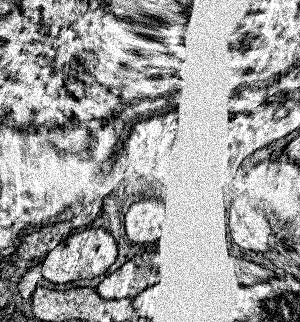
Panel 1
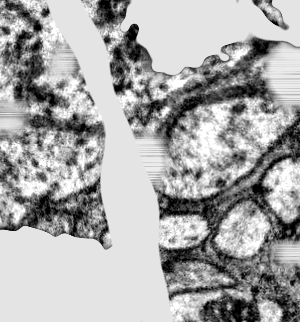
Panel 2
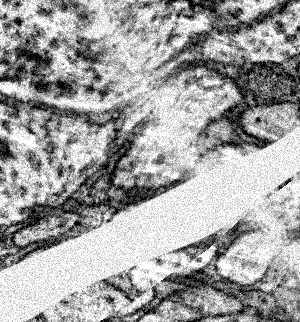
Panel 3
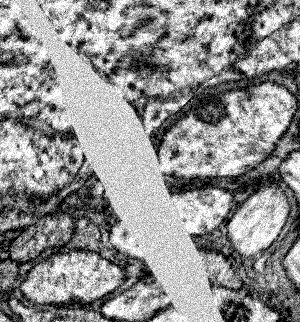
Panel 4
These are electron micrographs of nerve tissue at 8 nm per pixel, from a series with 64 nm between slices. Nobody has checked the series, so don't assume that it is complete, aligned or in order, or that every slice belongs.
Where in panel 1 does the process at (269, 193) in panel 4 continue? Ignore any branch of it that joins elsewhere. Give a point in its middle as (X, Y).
(245, 228)

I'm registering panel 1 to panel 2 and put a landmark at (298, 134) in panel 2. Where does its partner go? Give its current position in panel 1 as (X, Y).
(283, 141)

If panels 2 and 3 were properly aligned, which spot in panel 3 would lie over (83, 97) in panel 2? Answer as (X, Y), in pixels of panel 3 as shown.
(80, 91)

